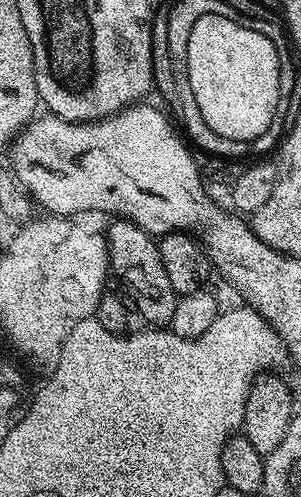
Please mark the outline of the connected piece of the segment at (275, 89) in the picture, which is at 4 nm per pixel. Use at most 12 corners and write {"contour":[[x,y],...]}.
{"contour":[[224,16],[185,35],[189,97],[216,136],[270,134],[280,64]]}

